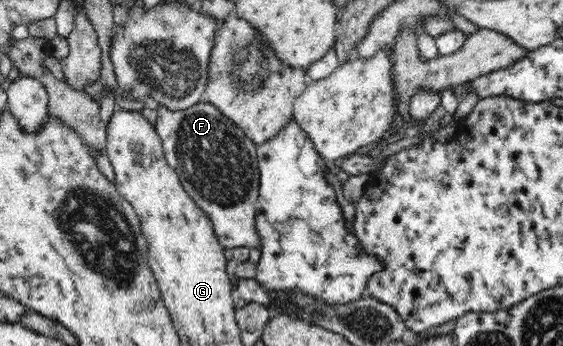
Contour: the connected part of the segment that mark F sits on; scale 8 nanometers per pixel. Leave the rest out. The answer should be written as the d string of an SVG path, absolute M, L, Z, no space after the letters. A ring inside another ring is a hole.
M206 100L190 108L171 111L164 105L157 110L156 132L161 138L168 164L177 172L182 186L196 204L210 217L220 245L225 249L243 248L262 250L262 239L256 231L256 201L259 192L257 146L226 118L220 110Z

